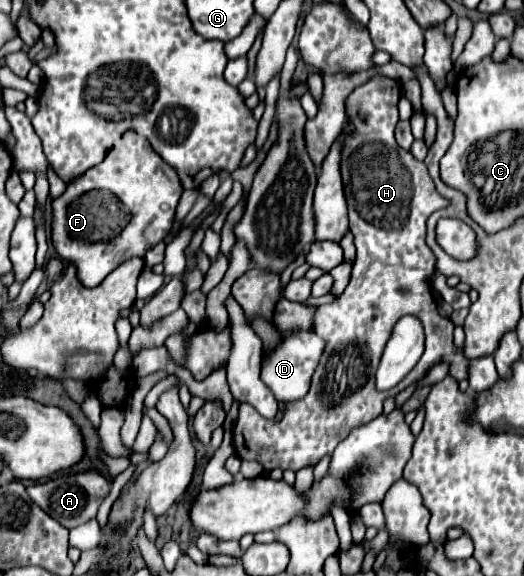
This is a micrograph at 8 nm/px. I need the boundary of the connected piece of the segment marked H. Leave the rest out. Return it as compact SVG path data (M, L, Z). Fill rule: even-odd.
M374 75L366 83L358 85L344 101L346 117L366 117L362 125L356 125L352 133L346 135L342 145L342 159L340 159L340 173L342 173L342 185L344 185L344 197L348 203L348 219L350 219L350 231L354 233L356 243L356 263L352 267L352 281L342 293L342 297L330 305L320 305L314 317L314 331L326 341L326 349L322 353L322 361L318 369L314 371L310 391L302 401L294 401L286 405L286 411L282 413L280 421L274 419L262 419L260 413L256 413L248 403L238 405L238 419L234 425L234 449L240 459L252 459L258 461L266 471L272 471L274 467L292 469L298 471L308 465L316 465L322 457L332 455L336 445L344 441L352 429L370 423L378 415L382 415L382 405L388 397L398 395L408 385L420 381L434 365L446 363L448 375L456 381L462 381L468 377L468 359L460 349L456 349L452 331L454 323L438 313L438 305L432 297L430 287L430 275L434 273L434 253L426 245L426 219L440 207L446 207L448 201L438 195L434 181L428 175L428 169L422 161L414 159L414 155L406 149L402 149L394 139L394 129L398 123L398 99L402 95L400 81ZM414 315L422 321L424 335L426 335L426 349L418 365L412 369L412 373L406 375L402 383L398 383L390 391L378 391L376 389L376 365L382 357L384 345L390 339L394 323L404 317Z

